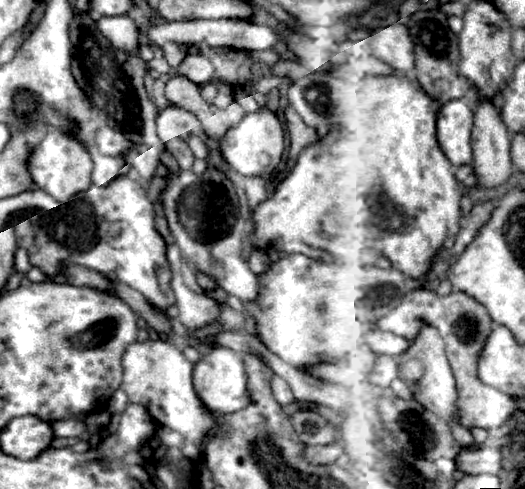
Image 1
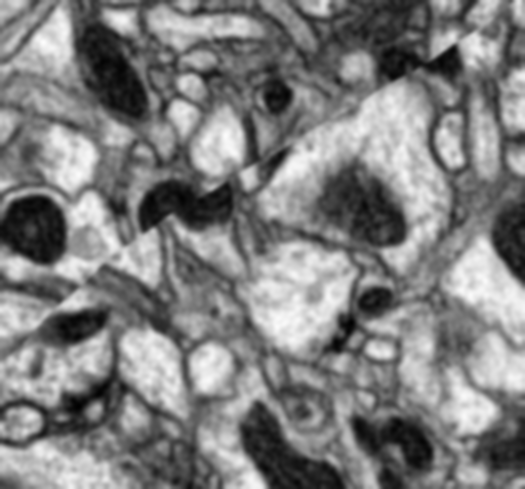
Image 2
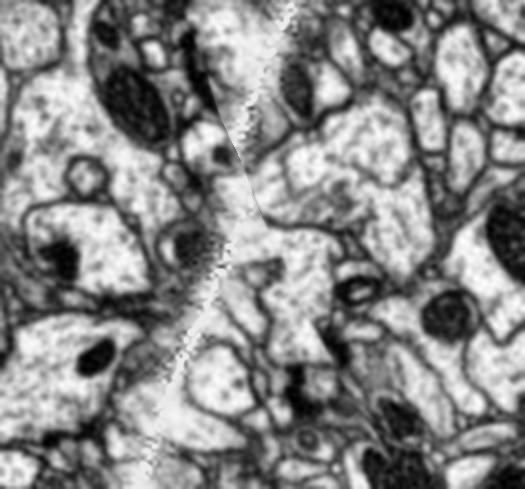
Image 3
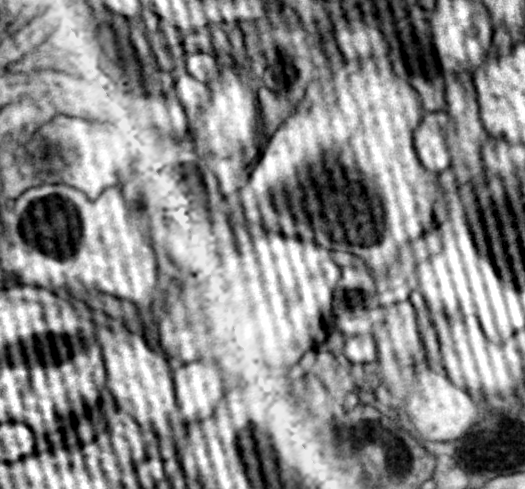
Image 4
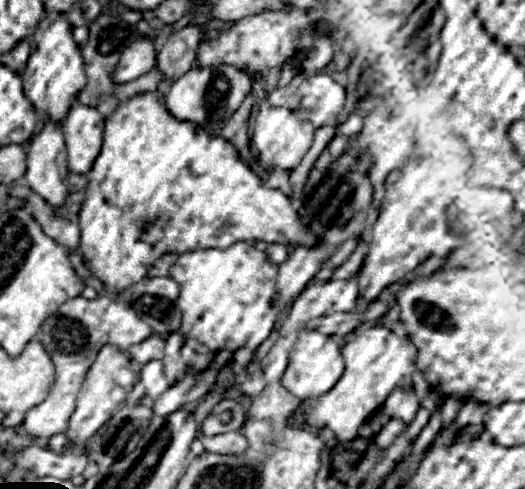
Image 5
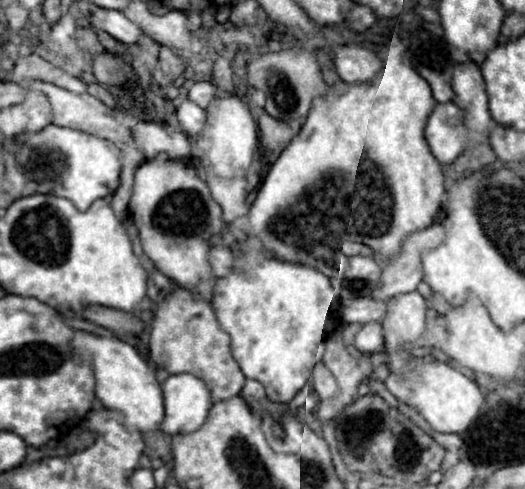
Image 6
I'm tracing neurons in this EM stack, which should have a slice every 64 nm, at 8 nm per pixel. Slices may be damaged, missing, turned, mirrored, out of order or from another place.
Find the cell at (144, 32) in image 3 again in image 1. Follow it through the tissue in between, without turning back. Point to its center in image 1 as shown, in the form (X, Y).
(109, 4)

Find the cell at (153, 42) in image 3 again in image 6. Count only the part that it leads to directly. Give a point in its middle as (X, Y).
(113, 22)

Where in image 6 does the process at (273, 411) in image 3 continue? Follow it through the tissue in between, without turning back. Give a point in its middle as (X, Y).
(254, 390)

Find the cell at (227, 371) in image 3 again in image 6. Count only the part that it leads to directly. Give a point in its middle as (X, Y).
(187, 400)

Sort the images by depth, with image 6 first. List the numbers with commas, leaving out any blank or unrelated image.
6, 4, 2, 1, 5, 3

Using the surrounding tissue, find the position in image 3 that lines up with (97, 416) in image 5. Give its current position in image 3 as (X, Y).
(416, 396)

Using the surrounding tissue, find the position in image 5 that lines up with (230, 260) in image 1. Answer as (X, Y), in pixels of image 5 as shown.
(308, 246)

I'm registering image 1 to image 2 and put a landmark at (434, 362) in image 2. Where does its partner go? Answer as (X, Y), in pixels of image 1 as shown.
(440, 353)

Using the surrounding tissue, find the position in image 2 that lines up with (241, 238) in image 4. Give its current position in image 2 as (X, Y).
(262, 236)

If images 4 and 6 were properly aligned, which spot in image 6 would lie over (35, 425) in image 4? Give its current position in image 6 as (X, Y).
(27, 435)

